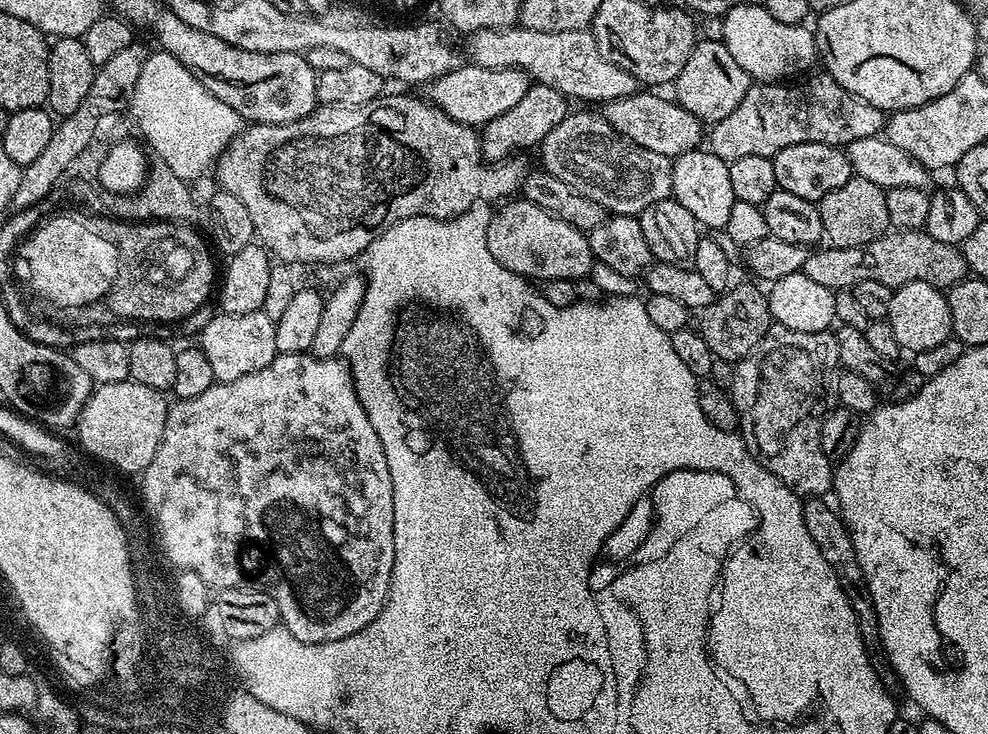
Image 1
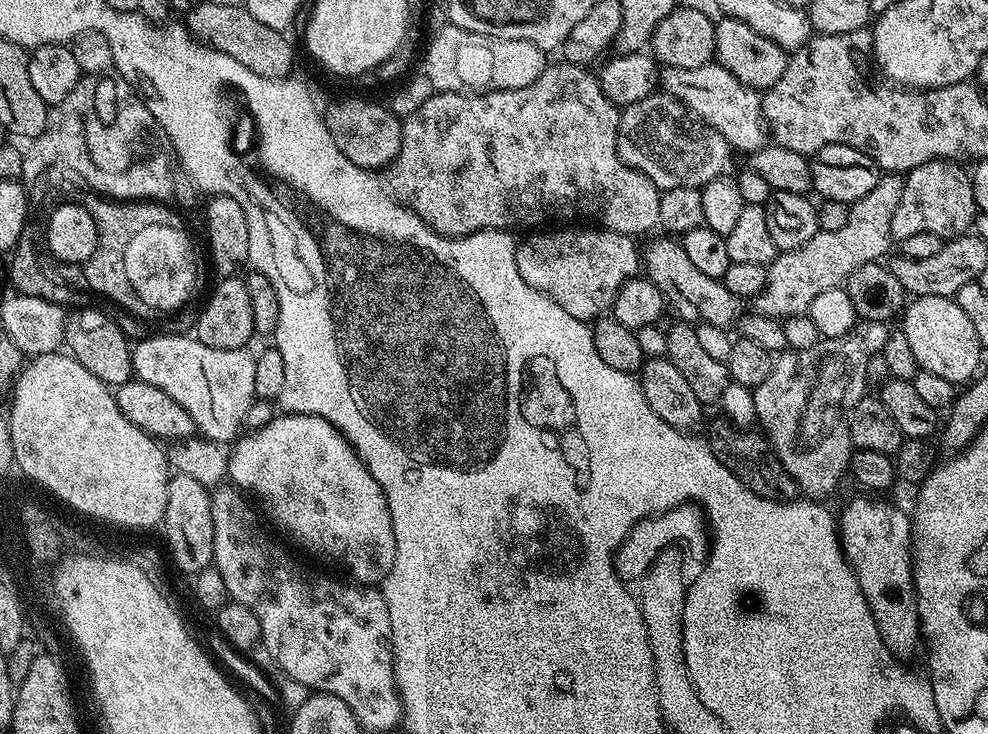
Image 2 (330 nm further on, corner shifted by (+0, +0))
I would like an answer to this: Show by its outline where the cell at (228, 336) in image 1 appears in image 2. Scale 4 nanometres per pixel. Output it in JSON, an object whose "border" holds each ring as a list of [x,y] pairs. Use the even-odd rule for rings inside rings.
{"border":[[[192,334],[145,336],[143,340],[135,341],[132,349],[135,379],[158,386],[158,390],[170,394],[170,398],[174,398],[174,402],[178,402],[178,406],[182,406],[182,410],[194,418],[197,433],[213,442],[237,439],[247,411],[256,400],[255,361],[255,355],[248,348],[214,350],[214,346],[202,346],[202,342],[198,342]]]}

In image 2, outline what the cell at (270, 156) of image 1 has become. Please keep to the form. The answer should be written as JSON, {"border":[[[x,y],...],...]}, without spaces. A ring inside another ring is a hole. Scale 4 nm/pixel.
{"border":[[[567,62],[549,63],[544,73],[530,86],[522,86],[518,90],[498,90],[497,92],[478,92],[465,94],[463,92],[436,92],[414,114],[403,117],[402,146],[398,154],[392,159],[387,169],[387,183],[393,198],[404,208],[410,211],[422,222],[434,229],[440,236],[469,236],[471,232],[487,232],[489,230],[513,230],[512,228],[528,228],[524,230],[536,230],[547,220],[566,220],[562,222],[591,222],[602,229],[616,231],[618,234],[640,238],[643,232],[648,232],[659,225],[658,202],[661,189],[646,178],[638,170],[626,166],[622,158],[618,158],[618,126],[620,125],[621,109],[606,94],[600,85],[599,75],[589,70],[583,64],[570,64]]]}

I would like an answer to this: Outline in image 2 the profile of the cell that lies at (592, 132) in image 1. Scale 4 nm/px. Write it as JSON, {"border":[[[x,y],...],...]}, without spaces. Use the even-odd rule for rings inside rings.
{"border":[[[663,90],[642,98],[642,102],[623,105],[618,126],[618,158],[626,166],[646,174],[661,190],[678,186],[701,189],[714,178],[725,175],[730,155],[726,138],[689,116],[688,107]]]}

